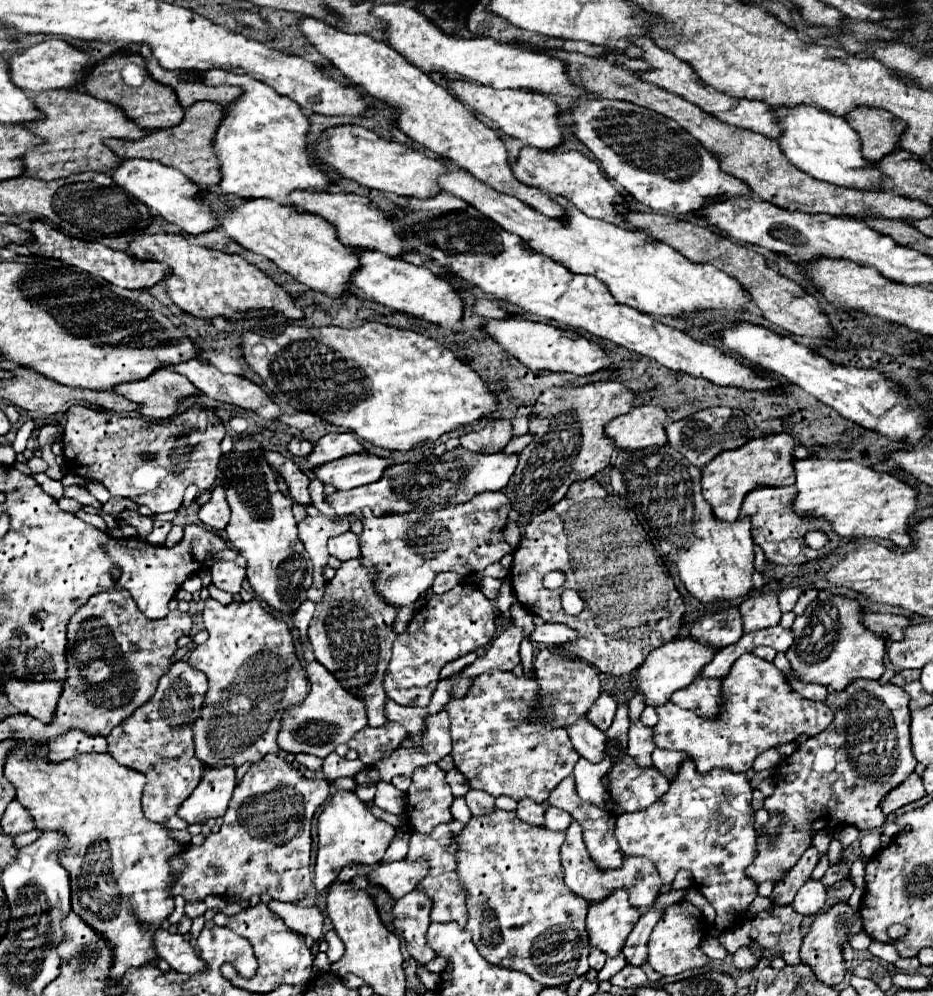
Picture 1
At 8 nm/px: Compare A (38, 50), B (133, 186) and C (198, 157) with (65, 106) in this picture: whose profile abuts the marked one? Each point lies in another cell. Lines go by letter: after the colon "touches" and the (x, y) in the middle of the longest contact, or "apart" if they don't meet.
A: touches (53, 89)
B: touches (115, 166)
C: touches (137, 138)

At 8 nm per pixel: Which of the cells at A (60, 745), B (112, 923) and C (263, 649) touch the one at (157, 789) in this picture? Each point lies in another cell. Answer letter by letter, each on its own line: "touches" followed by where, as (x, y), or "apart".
A: touches (106, 744)
B: touches (142, 789)
C: touches (200, 712)

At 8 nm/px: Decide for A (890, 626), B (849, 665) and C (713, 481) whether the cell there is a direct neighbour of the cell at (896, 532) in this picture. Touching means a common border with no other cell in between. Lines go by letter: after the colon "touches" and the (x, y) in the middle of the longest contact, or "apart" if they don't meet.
A: apart
B: apart
C: touches (794, 473)

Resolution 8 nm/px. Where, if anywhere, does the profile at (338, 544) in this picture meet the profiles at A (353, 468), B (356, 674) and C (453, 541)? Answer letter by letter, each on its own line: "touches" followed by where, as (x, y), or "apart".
A: apart
B: touches (351, 558)
C: touches (359, 546)

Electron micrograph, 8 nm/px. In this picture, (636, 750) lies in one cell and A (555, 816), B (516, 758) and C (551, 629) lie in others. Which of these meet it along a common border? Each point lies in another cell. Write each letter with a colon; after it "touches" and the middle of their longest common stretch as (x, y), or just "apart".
A: apart
B: apart
C: apart

